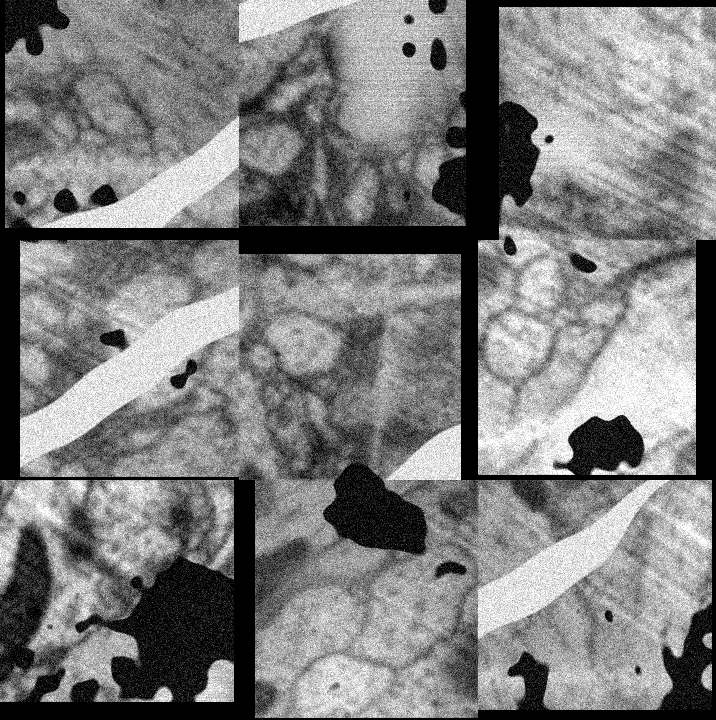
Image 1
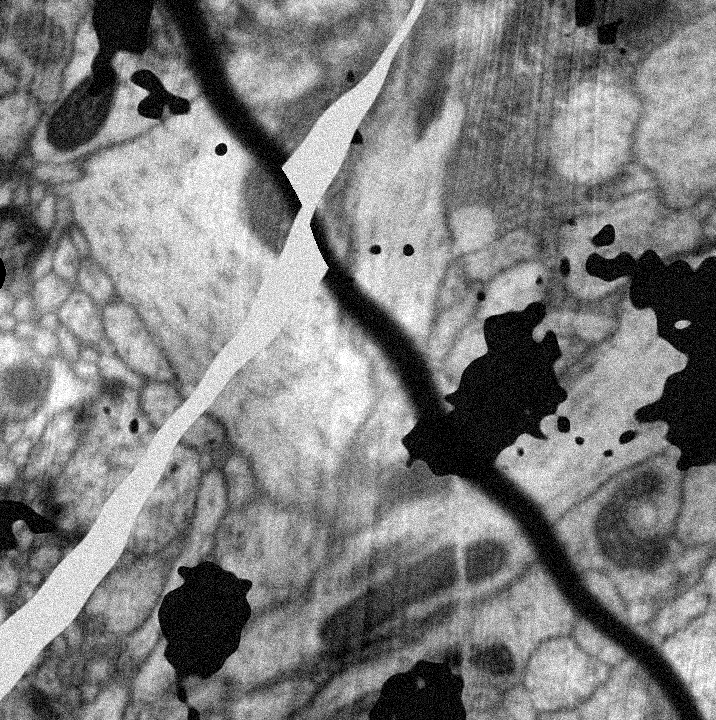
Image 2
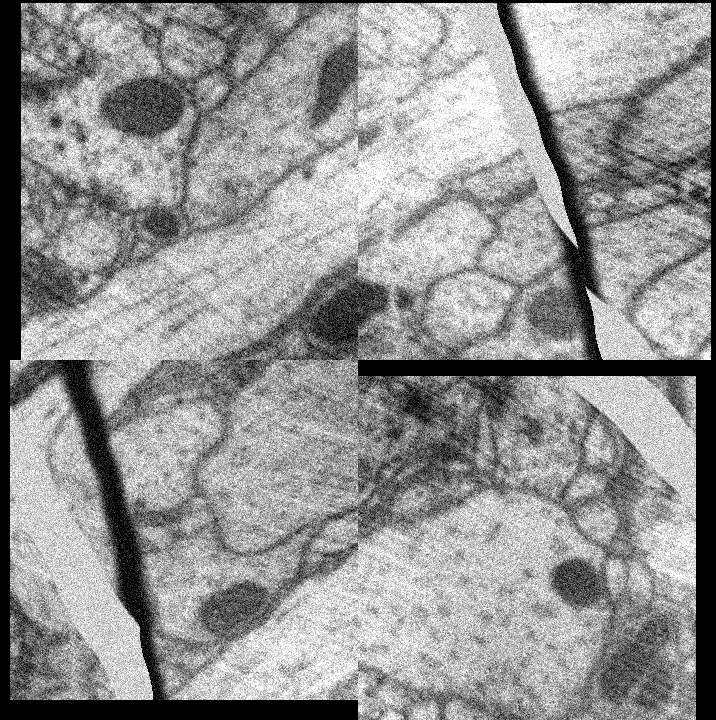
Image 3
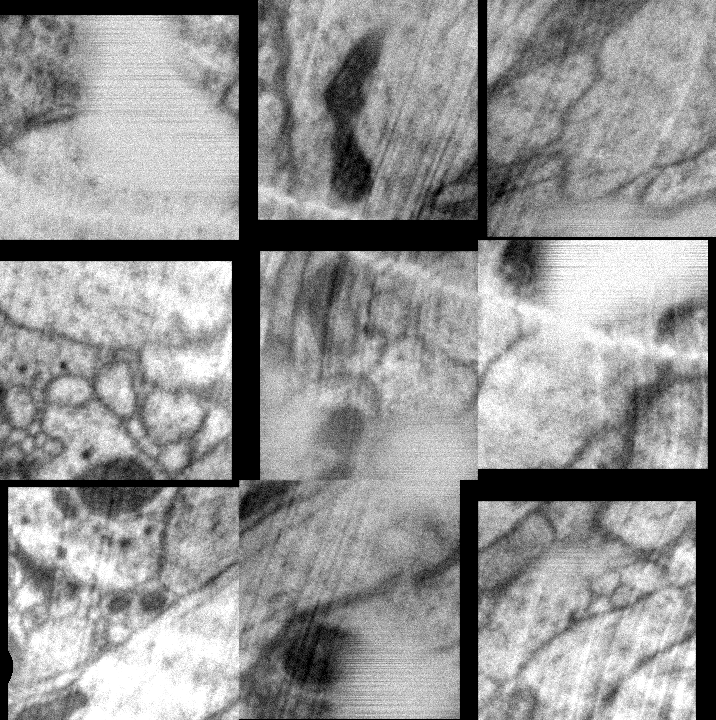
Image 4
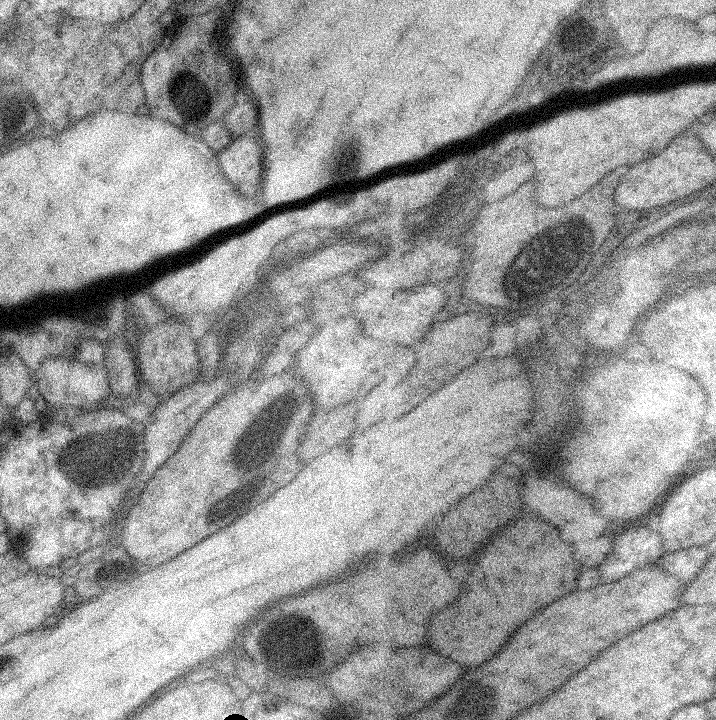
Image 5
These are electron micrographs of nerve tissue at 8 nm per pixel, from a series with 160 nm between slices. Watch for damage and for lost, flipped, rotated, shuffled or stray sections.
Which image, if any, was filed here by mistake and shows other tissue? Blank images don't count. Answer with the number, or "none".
none

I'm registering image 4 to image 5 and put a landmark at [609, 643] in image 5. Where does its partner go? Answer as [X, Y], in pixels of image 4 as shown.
[605, 665]

